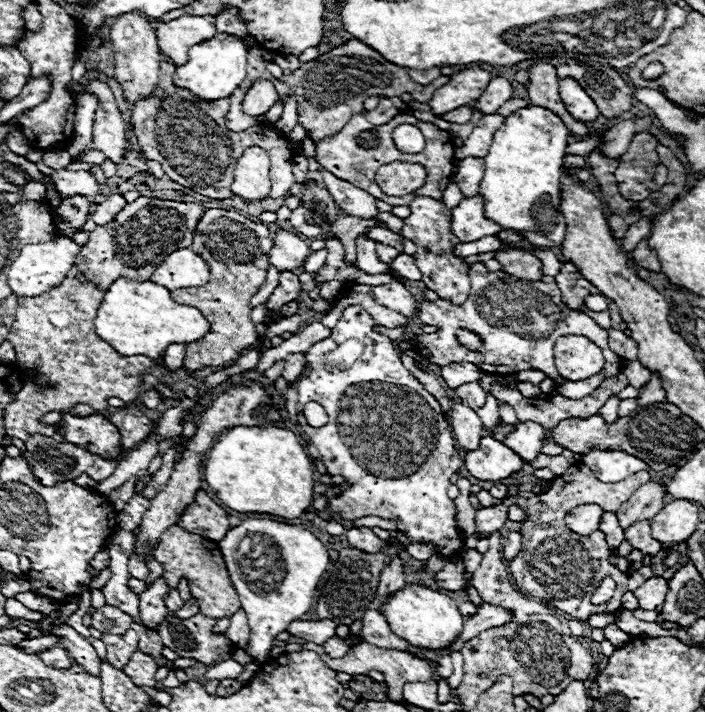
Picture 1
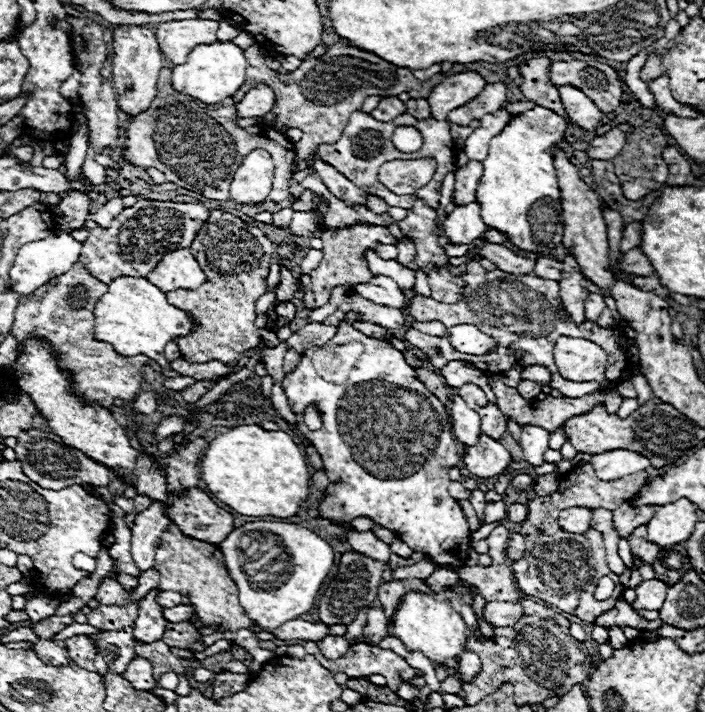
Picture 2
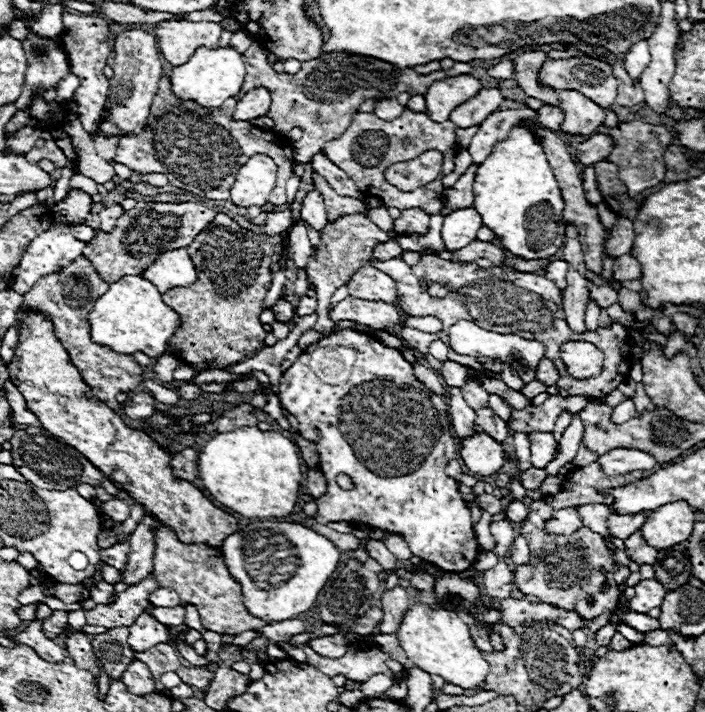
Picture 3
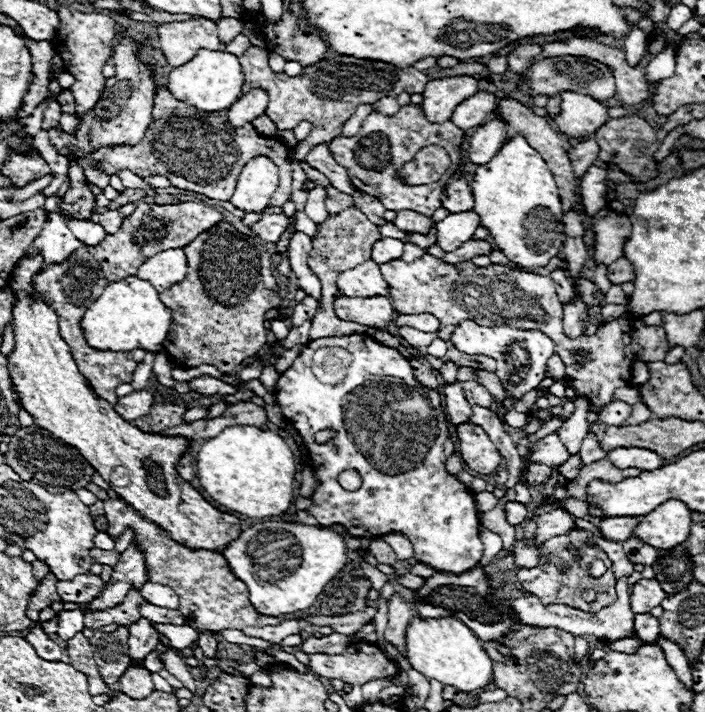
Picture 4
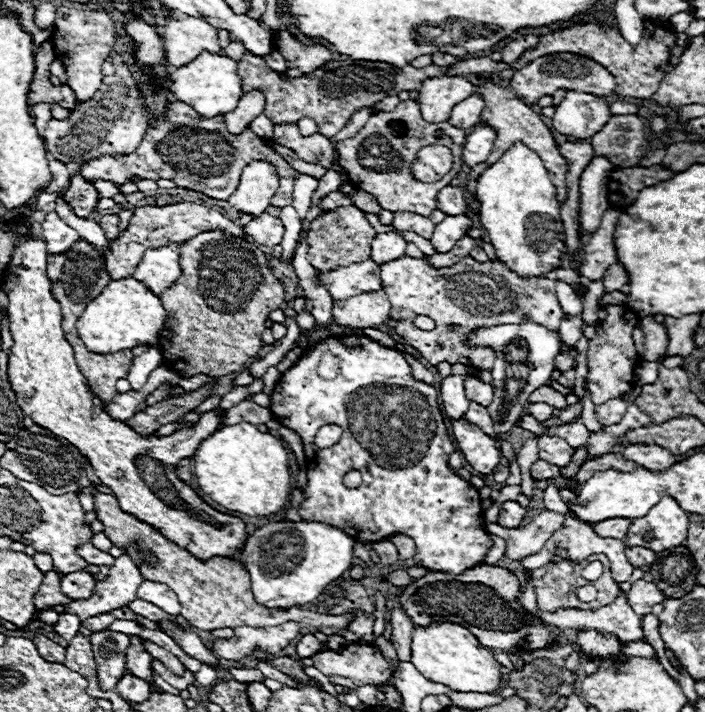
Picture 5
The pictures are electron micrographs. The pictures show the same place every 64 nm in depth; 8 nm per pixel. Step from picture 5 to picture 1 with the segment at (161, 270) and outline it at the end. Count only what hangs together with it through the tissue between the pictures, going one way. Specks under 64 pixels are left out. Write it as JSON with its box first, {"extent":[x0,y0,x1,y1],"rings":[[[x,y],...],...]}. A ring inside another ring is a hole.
{"extent":[152,248,208,290],"rings":[[[190,248],[176,250],[164,258],[164,262],[152,274],[152,282],[164,286],[166,290],[176,288],[196,288],[208,282],[208,266]]]}

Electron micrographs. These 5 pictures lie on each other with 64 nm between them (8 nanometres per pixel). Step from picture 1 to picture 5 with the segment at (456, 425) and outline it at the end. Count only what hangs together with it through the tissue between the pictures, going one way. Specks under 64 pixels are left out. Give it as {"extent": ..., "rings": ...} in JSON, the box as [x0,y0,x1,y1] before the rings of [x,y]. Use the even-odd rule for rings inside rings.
{"extent":[440,374,468,418],"rings":[[[450,374],[440,380],[440,406],[446,416],[462,418],[468,410],[468,402],[464,394],[464,376]]]}

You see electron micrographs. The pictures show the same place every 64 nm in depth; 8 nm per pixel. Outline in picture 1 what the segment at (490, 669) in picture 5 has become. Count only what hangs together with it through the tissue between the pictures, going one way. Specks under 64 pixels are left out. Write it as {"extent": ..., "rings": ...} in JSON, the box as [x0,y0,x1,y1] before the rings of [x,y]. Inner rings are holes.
{"extent":[380,586,464,650],"rings":[[[406,586],[394,596],[390,596],[380,612],[386,616],[386,622],[390,624],[390,630],[404,638],[408,644],[426,648],[426,650],[446,650],[464,628],[464,618],[458,612],[458,606],[438,590],[430,590],[424,586]]]}

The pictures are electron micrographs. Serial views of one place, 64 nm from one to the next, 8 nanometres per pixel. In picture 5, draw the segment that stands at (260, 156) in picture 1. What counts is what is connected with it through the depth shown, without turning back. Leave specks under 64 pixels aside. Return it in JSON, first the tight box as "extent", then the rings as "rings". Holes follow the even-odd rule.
{"extent":[228,162,278,216],"rings":[[[252,162],[244,168],[240,184],[232,198],[228,198],[228,202],[244,214],[260,216],[270,206],[270,198],[274,196],[276,190],[278,190],[276,168],[268,162]]]}

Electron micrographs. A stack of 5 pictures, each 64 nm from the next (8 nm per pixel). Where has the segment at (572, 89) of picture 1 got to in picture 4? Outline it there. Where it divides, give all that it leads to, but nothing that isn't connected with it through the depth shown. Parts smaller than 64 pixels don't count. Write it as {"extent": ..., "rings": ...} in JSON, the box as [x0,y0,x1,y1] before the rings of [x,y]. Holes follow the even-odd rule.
{"extent":[554,92,608,138],"rings":[[[560,92],[560,98],[562,108],[554,118],[554,126],[562,134],[574,138],[592,136],[608,120],[608,108],[592,96],[578,92]]]}

